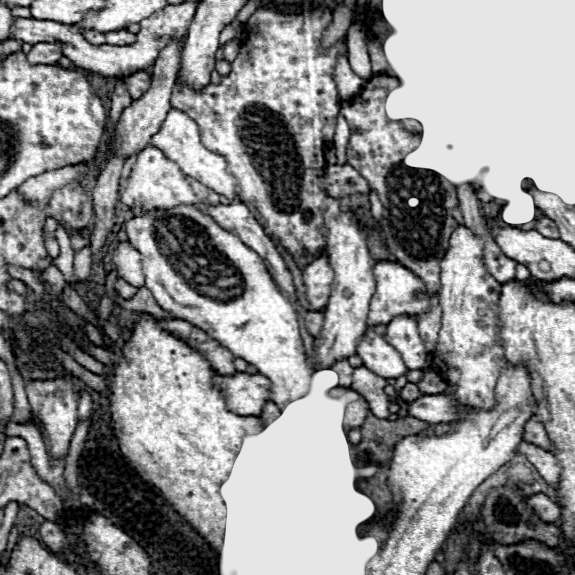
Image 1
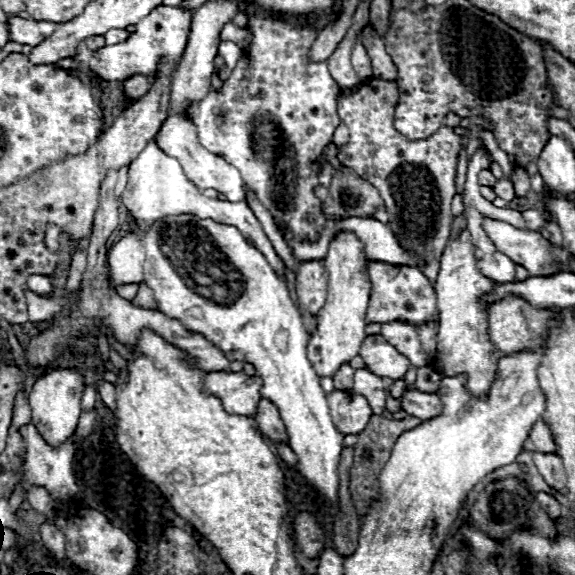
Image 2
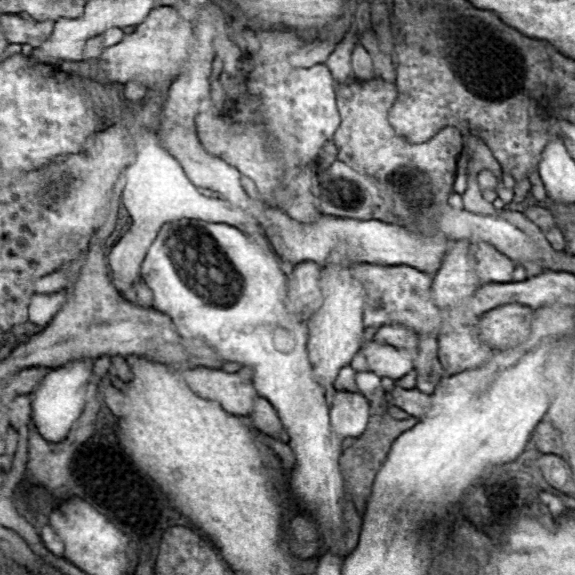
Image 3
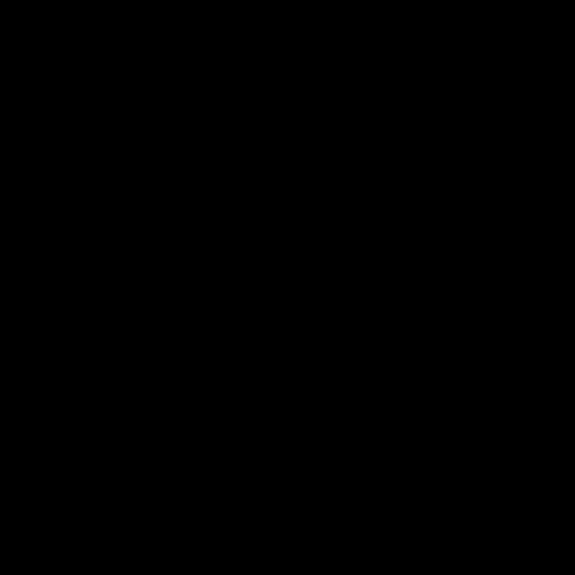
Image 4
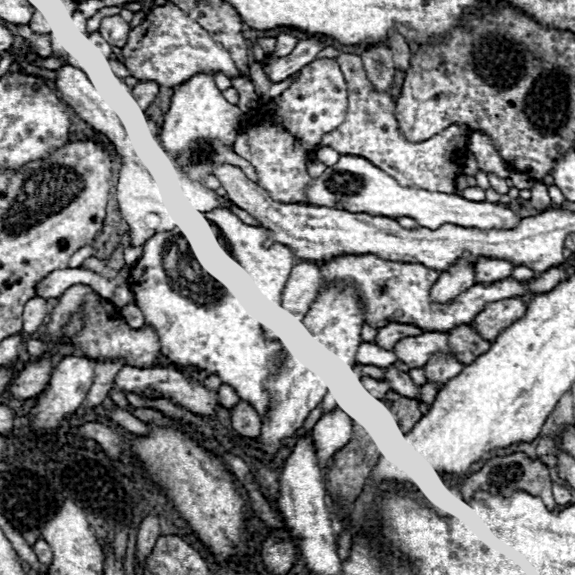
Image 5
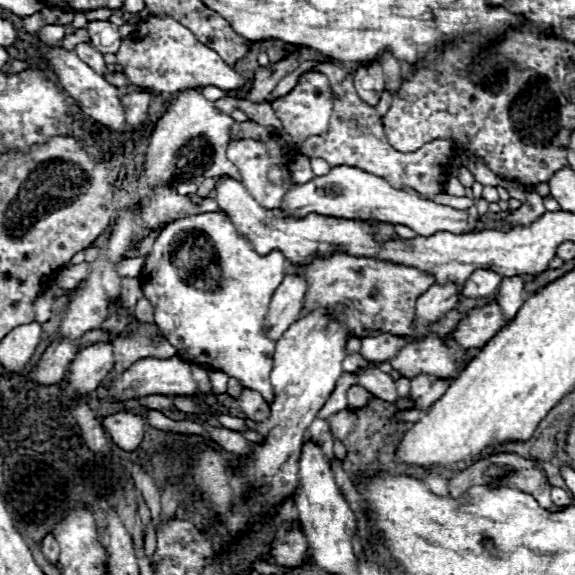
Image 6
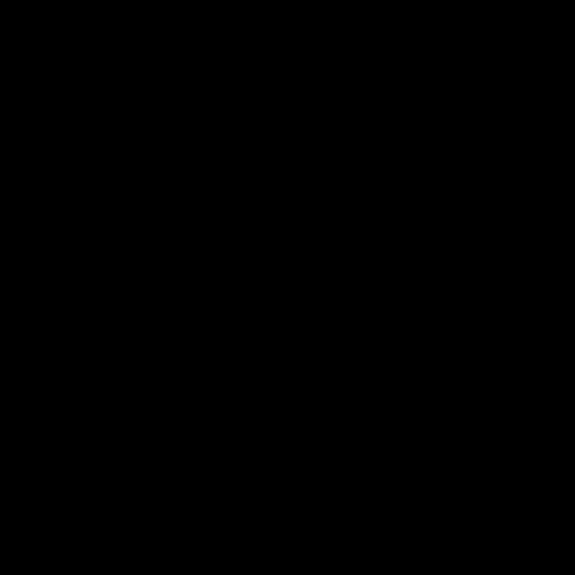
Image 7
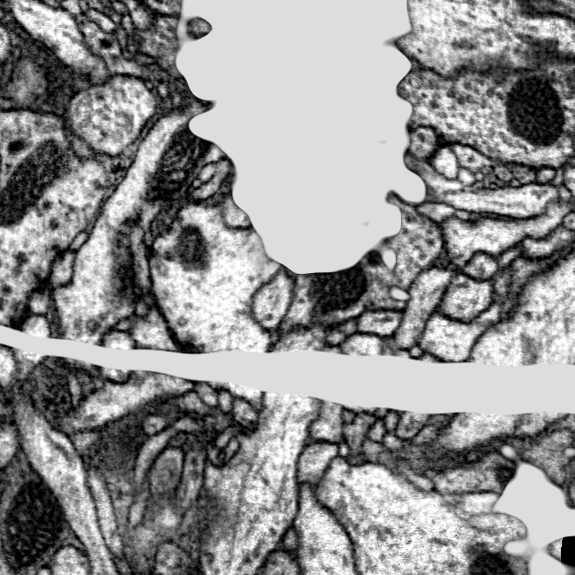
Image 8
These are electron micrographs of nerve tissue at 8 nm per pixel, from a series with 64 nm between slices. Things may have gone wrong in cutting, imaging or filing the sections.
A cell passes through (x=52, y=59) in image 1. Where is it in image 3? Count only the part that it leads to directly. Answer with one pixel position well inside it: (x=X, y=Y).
(x=128, y=6)

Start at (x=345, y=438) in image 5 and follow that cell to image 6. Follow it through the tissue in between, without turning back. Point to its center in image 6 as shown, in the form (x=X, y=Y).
(x=341, y=424)

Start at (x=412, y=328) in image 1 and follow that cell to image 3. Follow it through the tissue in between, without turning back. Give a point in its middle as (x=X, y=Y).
(x=401, y=338)

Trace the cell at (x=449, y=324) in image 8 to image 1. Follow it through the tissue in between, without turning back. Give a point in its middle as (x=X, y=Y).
(x=379, y=357)

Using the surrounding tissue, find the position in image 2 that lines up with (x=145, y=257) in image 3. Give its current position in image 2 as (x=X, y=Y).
(x=145, y=257)

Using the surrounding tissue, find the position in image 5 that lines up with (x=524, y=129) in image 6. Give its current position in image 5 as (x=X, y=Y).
(x=534, y=121)

